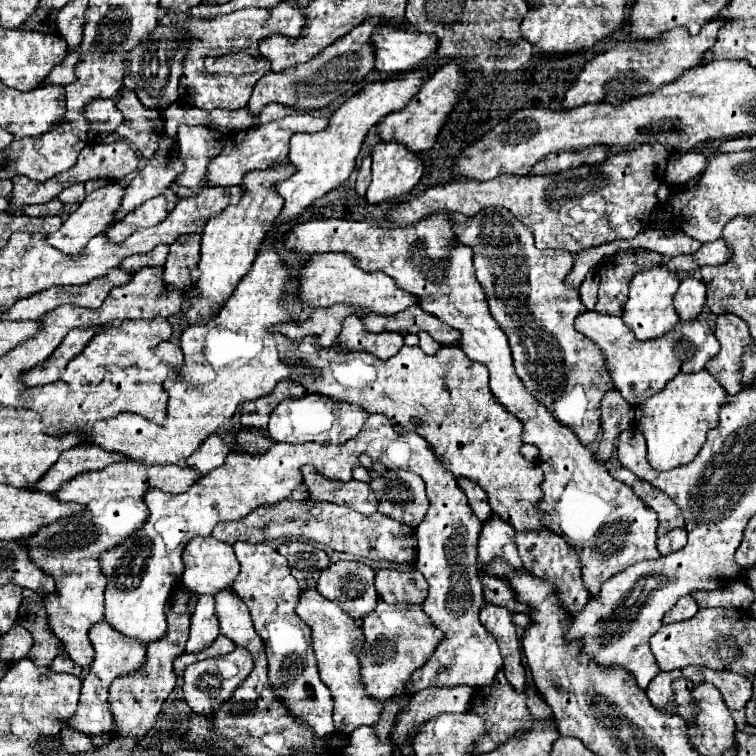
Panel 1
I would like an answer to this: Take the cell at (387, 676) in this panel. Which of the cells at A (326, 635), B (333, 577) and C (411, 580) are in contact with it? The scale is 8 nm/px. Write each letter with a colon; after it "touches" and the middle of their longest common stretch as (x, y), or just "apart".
A: touches (360, 667)
B: touches (371, 611)
C: touches (399, 602)

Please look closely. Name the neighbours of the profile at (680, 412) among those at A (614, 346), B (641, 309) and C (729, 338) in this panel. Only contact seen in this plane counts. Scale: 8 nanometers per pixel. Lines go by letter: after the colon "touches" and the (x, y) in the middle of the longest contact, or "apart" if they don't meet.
A: touches (668, 382)
B: apart
C: touches (718, 379)

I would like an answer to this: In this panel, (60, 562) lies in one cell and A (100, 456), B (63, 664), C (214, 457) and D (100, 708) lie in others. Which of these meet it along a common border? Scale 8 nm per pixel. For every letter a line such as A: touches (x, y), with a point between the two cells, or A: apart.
A: touches (91, 470)
B: touches (73, 659)
C: touches (194, 469)
D: touches (90, 642)

